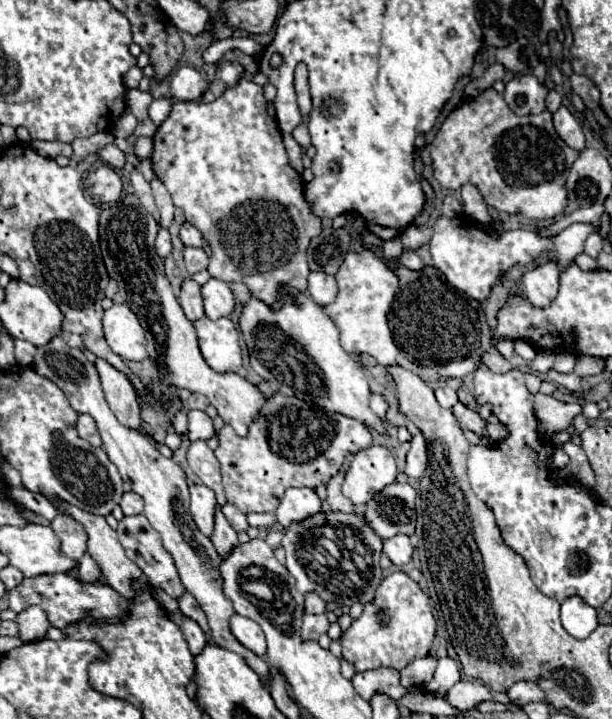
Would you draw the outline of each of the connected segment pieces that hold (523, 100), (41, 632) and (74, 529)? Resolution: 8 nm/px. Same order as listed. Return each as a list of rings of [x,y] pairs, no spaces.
[[[516,75],[506,83],[504,101],[516,115],[532,115],[542,113],[546,109],[544,99],[548,95],[548,87],[542,85],[534,75]]]
[[[36,605],[32,607],[26,607],[24,611],[18,613],[16,617],[16,623],[18,623],[18,637],[24,641],[24,643],[30,643],[30,641],[38,641],[46,635],[46,629],[50,627],[48,623],[48,617],[44,615],[44,611]]]
[[[56,515],[50,523],[52,531],[60,539],[60,553],[70,559],[80,559],[84,551],[84,527],[80,523],[72,523],[66,515]]]

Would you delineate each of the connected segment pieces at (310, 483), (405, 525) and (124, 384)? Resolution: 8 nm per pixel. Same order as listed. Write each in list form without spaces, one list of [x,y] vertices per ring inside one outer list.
[[[274,393],[264,401],[262,409],[258,411],[258,419],[250,423],[246,437],[238,437],[236,431],[232,431],[232,427],[222,427],[216,457],[220,461],[222,485],[228,503],[236,505],[242,513],[256,513],[256,511],[274,511],[288,487],[316,489],[322,483],[326,485],[340,471],[346,453],[356,453],[370,445],[372,445],[372,433],[360,421],[348,419],[340,413],[324,411],[322,407],[316,407],[314,403],[310,405],[298,397]]]
[[[396,481],[378,491],[364,505],[362,519],[380,539],[390,539],[398,533],[412,535],[416,527],[414,499],[414,487]]]
[[[104,359],[96,361],[96,369],[100,373],[102,389],[104,389],[104,395],[106,395],[106,401],[110,405],[112,413],[128,429],[144,433],[142,419],[140,419],[140,405],[136,401],[136,395],[132,395],[132,383],[128,383],[128,379],[124,379],[124,373],[120,373],[114,367],[108,367],[108,363],[104,363]]]

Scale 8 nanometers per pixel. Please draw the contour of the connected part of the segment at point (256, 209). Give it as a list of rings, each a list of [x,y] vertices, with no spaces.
[[[240,79],[234,87],[226,89],[222,93],[222,97],[214,99],[212,103],[176,101],[172,105],[172,111],[170,111],[168,119],[158,127],[158,131],[154,135],[152,169],[154,169],[156,177],[166,185],[166,189],[168,189],[168,193],[172,197],[172,203],[184,211],[186,221],[190,225],[194,225],[204,235],[204,239],[208,241],[210,251],[212,251],[208,273],[212,277],[224,279],[224,281],[242,281],[250,289],[250,293],[256,295],[258,299],[264,299],[264,303],[276,303],[276,299],[280,299],[276,295],[276,287],[280,287],[280,285],[288,285],[288,287],[294,287],[298,291],[306,291],[306,277],[310,273],[308,271],[308,261],[306,261],[306,249],[308,249],[310,239],[320,235],[322,227],[320,227],[320,217],[316,217],[312,213],[312,209],[308,207],[308,203],[306,203],[302,177],[288,163],[288,155],[286,155],[286,149],[284,149],[284,143],[282,143],[282,133],[280,133],[278,123],[276,123],[276,113],[272,109],[268,109],[268,105],[272,105],[272,103],[268,103],[264,99],[262,87],[256,85],[254,81],[246,81],[246,79]]]

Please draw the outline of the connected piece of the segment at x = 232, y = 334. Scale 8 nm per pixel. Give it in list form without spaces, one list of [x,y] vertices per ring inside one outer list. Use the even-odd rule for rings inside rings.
[[[208,317],[194,323],[198,333],[198,347],[204,361],[220,373],[234,373],[242,367],[238,345],[238,329],[228,317],[210,321]]]

